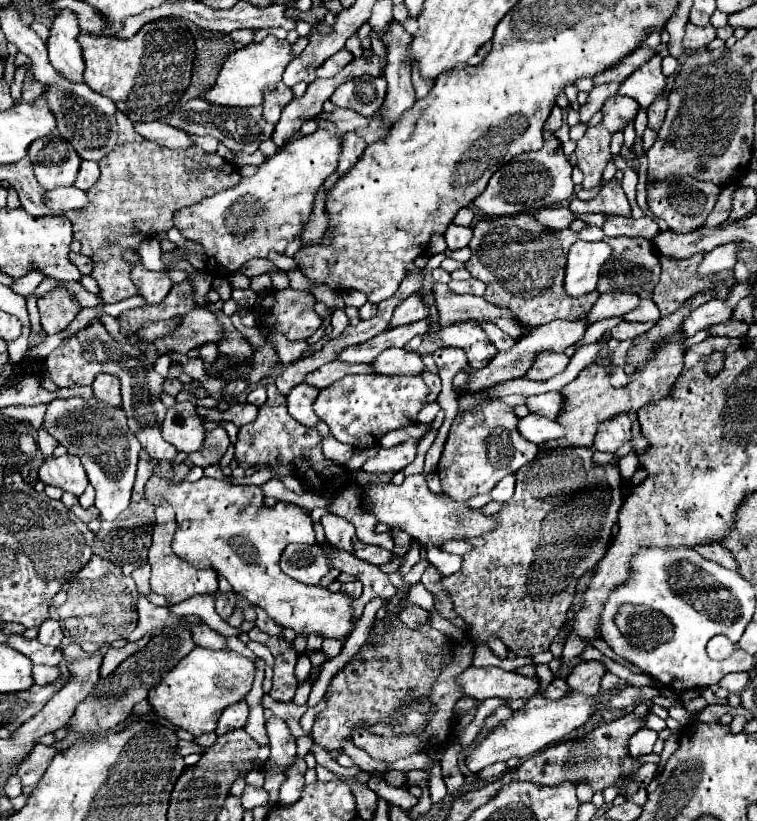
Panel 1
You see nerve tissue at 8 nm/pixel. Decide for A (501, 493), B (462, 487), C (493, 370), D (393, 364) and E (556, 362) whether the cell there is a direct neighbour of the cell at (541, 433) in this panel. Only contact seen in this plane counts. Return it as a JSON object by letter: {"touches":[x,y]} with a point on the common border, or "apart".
{"A":"apart","B":{"touches":[524,437]},"C":"apart","D":"apart","E":"apart"}

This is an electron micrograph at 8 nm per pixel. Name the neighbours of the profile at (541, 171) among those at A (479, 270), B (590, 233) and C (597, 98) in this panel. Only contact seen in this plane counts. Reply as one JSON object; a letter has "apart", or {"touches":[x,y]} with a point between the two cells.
{"A":{"touches":[511,215]},"B":"apart","C":"apart"}

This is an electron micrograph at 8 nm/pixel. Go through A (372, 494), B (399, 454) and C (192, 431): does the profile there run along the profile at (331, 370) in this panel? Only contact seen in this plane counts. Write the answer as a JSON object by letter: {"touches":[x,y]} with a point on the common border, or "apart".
{"A":"apart","B":"apart","C":"apart"}

